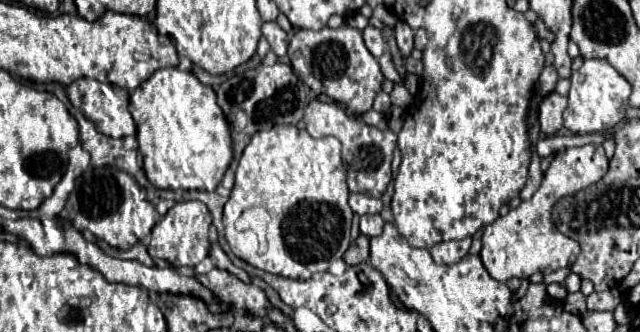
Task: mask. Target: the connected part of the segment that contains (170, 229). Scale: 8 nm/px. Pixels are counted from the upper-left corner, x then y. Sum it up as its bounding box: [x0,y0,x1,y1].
[148,201,210,267]

